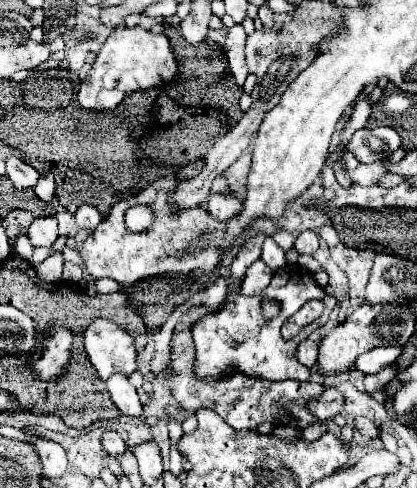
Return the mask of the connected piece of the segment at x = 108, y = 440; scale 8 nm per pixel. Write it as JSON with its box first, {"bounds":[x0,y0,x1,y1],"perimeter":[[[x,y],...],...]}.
{"bounds":[100,431,126,463],"perimeter":[[[104,431],[100,443],[102,443],[104,451],[108,453],[108,457],[114,459],[116,463],[120,463],[118,459],[120,459],[120,455],[122,455],[124,449],[126,449],[126,443],[122,441],[122,437],[120,437],[116,431]]]}

